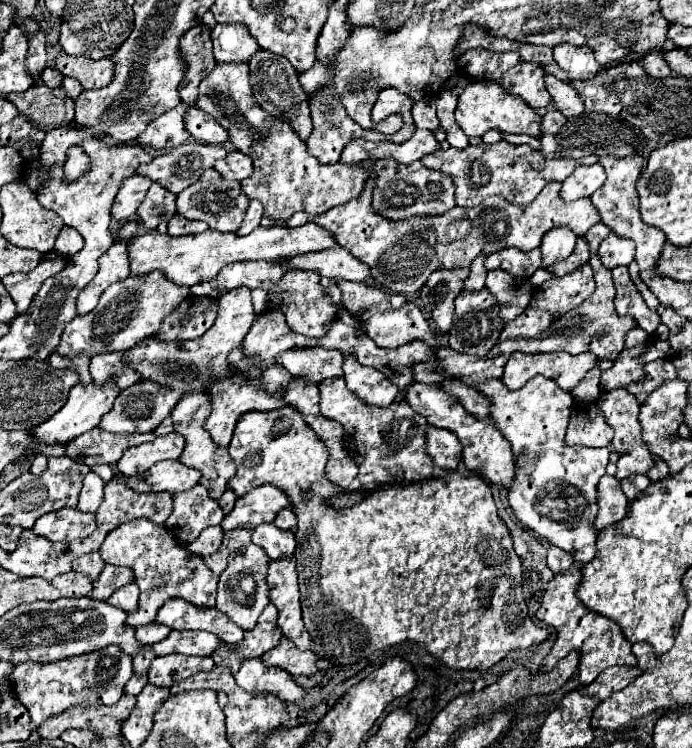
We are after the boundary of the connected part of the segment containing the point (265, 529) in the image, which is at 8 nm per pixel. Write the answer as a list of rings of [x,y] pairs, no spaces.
[[[261,524],[253,532],[253,544],[261,546],[271,560],[283,560],[295,556],[295,534],[291,530],[279,530],[275,524]]]

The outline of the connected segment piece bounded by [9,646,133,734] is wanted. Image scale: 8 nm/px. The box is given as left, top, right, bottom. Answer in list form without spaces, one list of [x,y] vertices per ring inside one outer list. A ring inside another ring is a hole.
[[[109,646],[105,650],[87,652],[85,656],[71,656],[65,660],[57,660],[57,664],[37,664],[23,662],[17,664],[13,674],[9,676],[17,698],[25,704],[31,714],[31,732],[47,720],[53,718],[77,704],[115,704],[125,692],[127,680],[133,676],[131,658],[121,652],[117,646]]]

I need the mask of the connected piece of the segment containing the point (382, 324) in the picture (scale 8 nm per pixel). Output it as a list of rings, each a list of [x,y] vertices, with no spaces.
[[[413,300],[405,302],[397,310],[387,310],[371,316],[365,320],[365,324],[361,324],[361,328],[381,348],[397,348],[411,340],[425,340],[427,344],[437,346],[429,322]]]

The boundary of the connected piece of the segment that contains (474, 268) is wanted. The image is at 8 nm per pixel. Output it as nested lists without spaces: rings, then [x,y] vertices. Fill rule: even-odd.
[[[485,254],[477,256],[477,260],[473,260],[471,264],[471,272],[463,284],[463,290],[465,292],[479,292],[483,286],[485,286],[485,276],[487,276],[487,270],[483,266],[483,260],[485,260]]]

